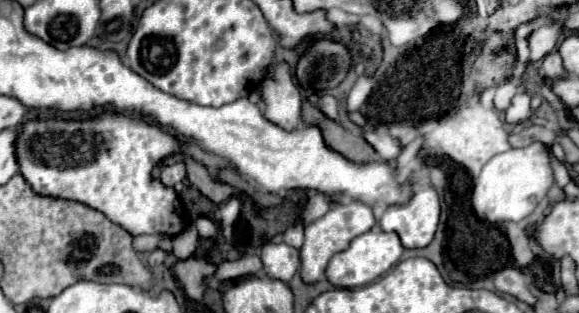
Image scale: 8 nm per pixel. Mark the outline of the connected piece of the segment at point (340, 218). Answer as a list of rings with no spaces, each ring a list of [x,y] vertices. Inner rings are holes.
[[[349,201],[343,205],[333,205],[321,219],[307,225],[305,227],[305,243],[301,247],[301,277],[303,277],[303,281],[305,283],[317,283],[319,279],[323,279],[329,259],[335,253],[345,251],[357,235],[367,233],[369,229],[373,229],[375,223],[377,221],[375,221],[373,209],[369,205]]]

